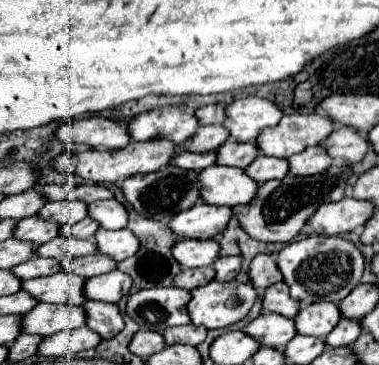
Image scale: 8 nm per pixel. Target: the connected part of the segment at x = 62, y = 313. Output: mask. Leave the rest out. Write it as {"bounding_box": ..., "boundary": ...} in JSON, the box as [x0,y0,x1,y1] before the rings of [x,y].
{"bounding_box":[20,304,84,336],"boundary":[[[36,304],[20,320],[22,332],[50,336],[62,330],[84,326],[84,310],[72,304]]]}

